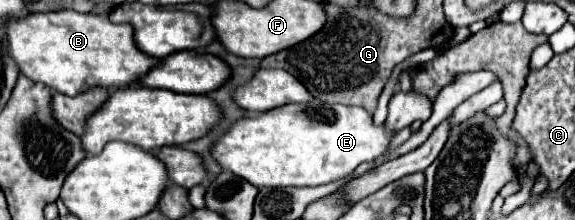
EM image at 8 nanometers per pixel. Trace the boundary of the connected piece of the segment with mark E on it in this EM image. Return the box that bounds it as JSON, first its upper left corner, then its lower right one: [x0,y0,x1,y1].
[213,100,395,188]

